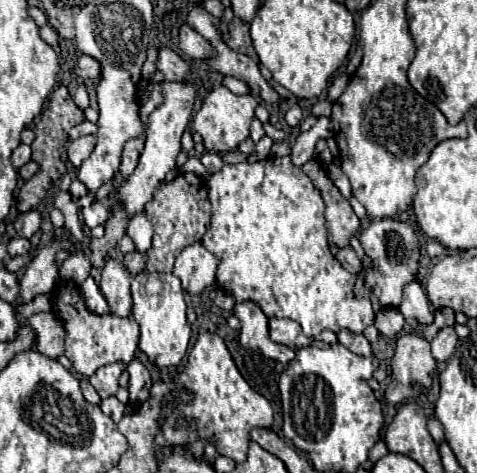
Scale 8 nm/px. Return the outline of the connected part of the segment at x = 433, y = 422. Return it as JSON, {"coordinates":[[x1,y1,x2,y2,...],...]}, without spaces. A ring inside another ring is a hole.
{"coordinates":[[431,416,431,418,429,418,429,422,427,422,427,430,429,430,429,434,433,436,433,440,435,440,437,444,445,444,443,426,441,426,441,422,439,422,435,416]]}

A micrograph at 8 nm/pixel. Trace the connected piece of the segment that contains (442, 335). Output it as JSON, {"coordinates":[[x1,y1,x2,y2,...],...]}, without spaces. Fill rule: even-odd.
{"coordinates":[[445,326,439,330,439,334,431,342,431,352,437,362,447,362,447,358,453,354,457,346,457,334,453,326]]}

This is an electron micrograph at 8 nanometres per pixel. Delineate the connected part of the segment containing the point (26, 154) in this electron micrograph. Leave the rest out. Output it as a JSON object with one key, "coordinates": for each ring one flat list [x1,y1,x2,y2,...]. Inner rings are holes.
{"coordinates":[[19,144,19,146,15,148,13,156,11,156,11,164,13,164,13,168,21,168,21,166,25,166,29,160,31,160,31,148,25,146,25,144]]}

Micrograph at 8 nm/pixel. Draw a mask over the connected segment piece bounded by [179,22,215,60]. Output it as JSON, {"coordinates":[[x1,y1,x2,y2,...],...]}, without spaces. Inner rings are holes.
{"coordinates":[[185,22,183,26,179,26,179,48,191,58,209,60,211,56,215,56,215,48,211,48,211,44,207,44,207,40,203,40,203,36,199,36,199,32,195,32]]}

